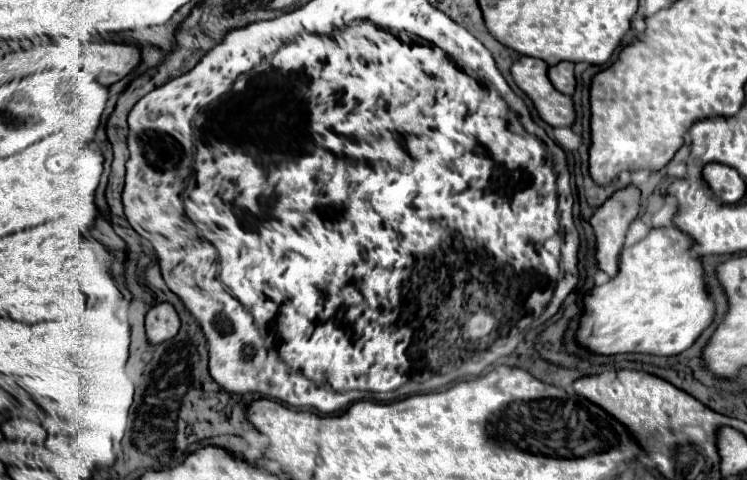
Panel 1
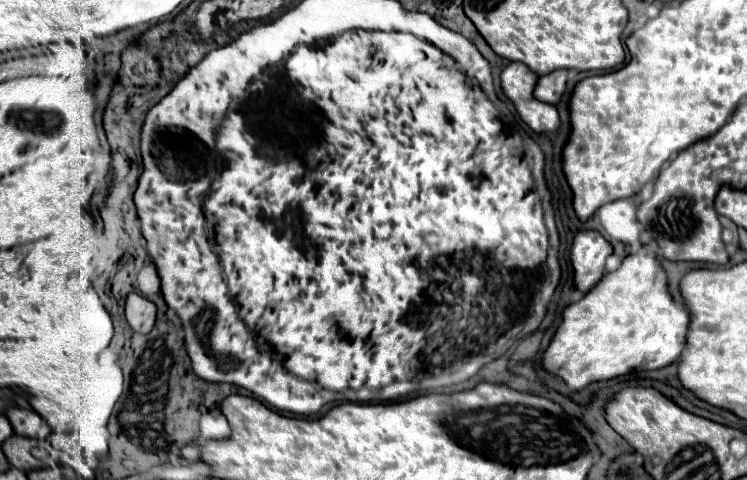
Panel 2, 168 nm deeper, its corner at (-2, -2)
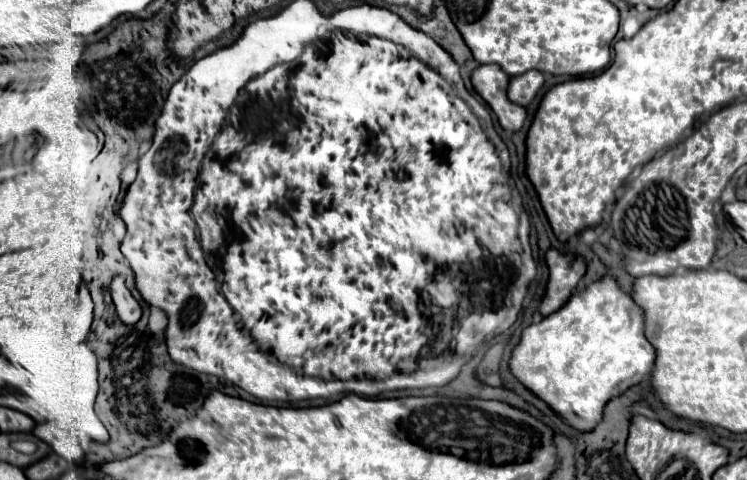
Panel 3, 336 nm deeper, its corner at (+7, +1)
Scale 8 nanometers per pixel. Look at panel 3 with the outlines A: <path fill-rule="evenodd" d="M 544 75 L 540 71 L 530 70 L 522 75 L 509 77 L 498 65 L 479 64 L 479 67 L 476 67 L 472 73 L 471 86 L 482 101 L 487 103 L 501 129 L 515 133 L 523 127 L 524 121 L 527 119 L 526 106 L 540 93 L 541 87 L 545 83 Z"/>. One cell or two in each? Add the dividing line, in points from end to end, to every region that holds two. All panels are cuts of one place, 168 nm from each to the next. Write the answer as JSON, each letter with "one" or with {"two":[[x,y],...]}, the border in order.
{"A":{"two":[[510,77],[507,82],[506,96],[525,108]]}}

